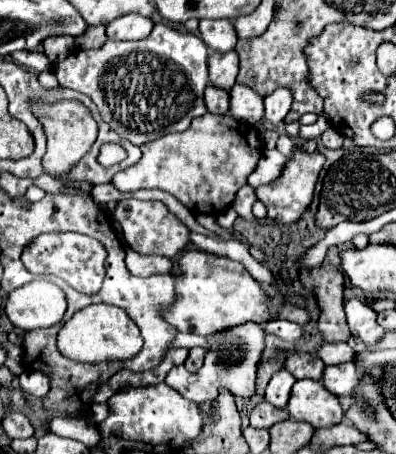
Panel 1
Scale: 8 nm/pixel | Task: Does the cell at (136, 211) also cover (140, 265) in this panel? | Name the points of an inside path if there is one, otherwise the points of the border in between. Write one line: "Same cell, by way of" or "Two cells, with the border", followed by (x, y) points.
Two cells, with the border (125, 244), (129, 245), (129, 247), (132, 248), (134, 252), (137, 252), (142, 256), (160, 255), (167, 256), (168, 258), (174, 260)

